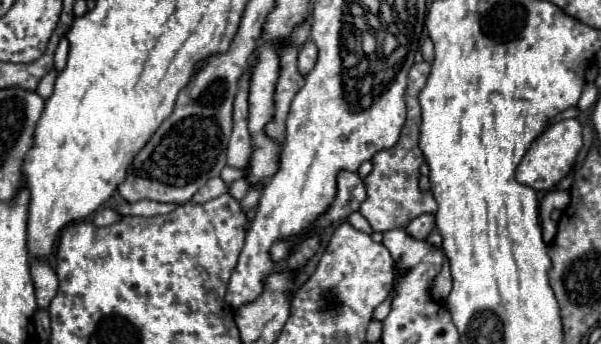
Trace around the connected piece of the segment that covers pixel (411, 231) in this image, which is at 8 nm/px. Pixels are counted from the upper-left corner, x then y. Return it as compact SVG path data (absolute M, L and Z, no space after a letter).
M420 215L420 217L416 217L416 219L406 227L406 233L408 233L410 237L414 237L414 239L424 241L432 227L434 227L434 215Z

